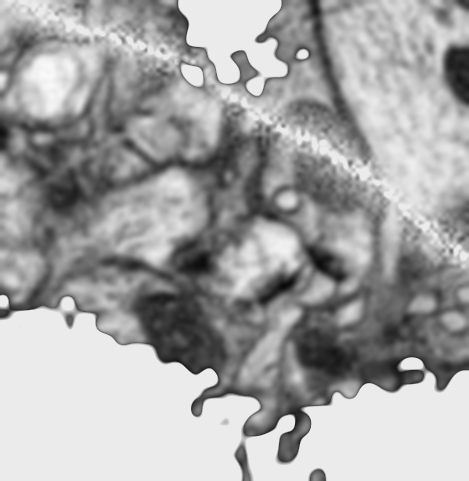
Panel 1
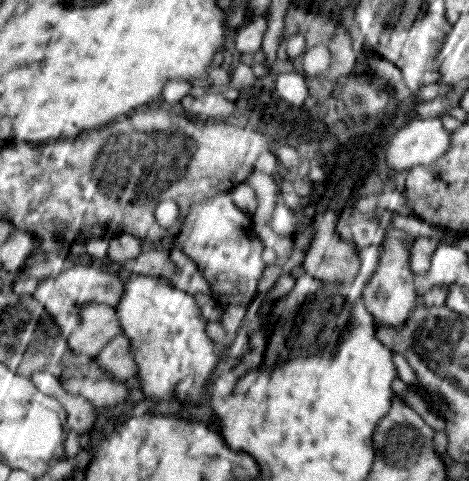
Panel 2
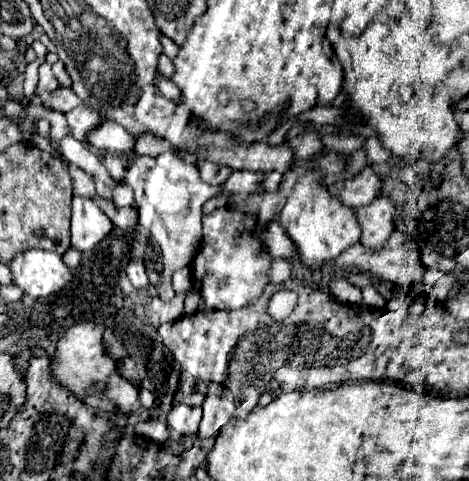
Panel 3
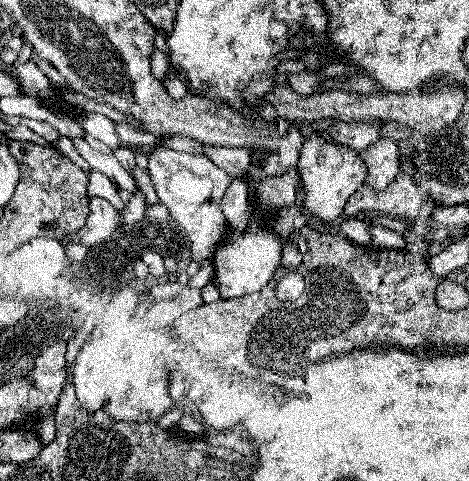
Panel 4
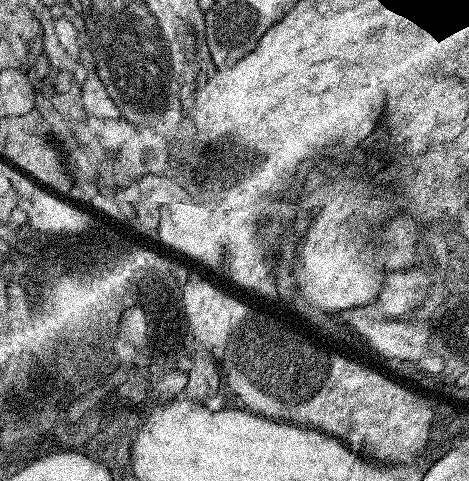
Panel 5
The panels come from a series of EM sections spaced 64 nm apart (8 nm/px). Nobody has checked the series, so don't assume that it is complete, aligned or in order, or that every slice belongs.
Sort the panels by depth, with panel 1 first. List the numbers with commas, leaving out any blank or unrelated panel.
1, 2, 5, 3, 4

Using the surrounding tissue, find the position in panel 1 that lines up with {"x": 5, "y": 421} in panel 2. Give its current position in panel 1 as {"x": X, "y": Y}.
{"x": 59, "y": 58}

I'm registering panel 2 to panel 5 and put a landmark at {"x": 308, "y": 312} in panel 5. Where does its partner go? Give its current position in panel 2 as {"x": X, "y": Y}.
{"x": 152, "y": 261}

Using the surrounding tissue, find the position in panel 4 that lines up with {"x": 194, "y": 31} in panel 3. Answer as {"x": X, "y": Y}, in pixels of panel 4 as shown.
{"x": 176, "y": 17}

